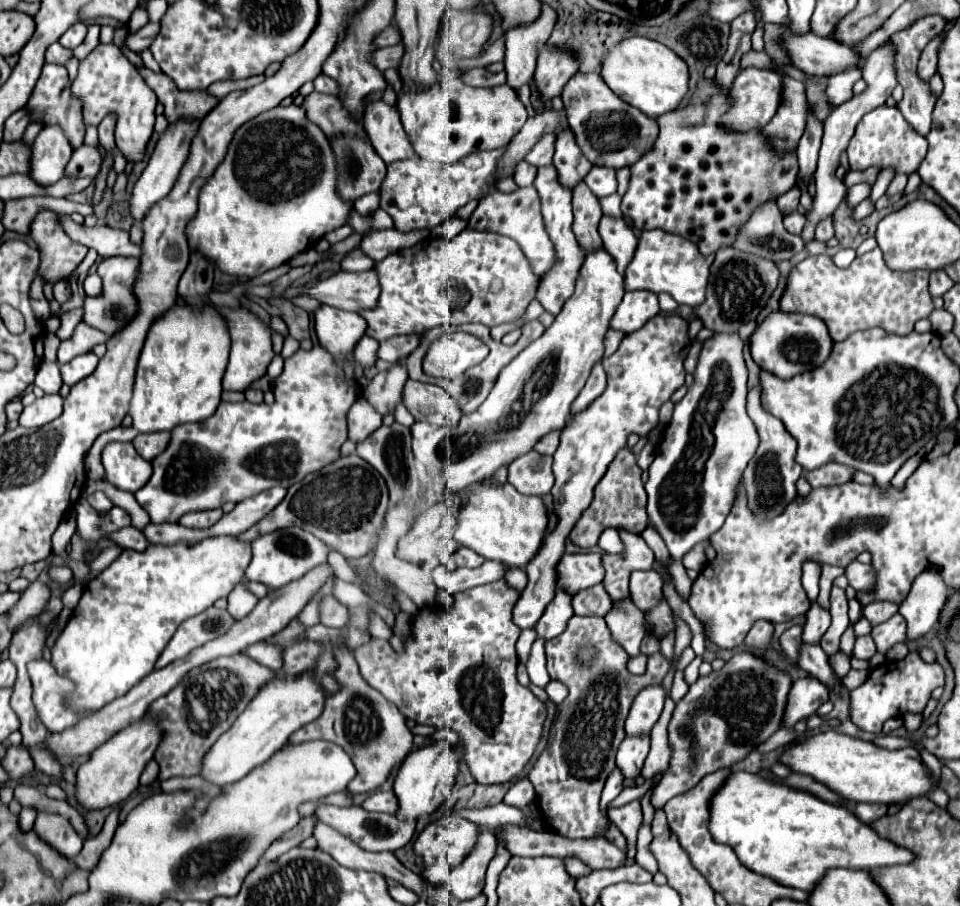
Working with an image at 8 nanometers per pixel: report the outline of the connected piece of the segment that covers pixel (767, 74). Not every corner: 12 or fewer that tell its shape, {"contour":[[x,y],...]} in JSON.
{"contour":[[740,70],[724,128],[764,128],[782,98],[782,74]]}

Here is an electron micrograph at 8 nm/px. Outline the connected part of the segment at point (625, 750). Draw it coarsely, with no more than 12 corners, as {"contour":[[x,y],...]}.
{"contour":[[648,734],[626,736],[616,766],[634,780],[650,750]]}

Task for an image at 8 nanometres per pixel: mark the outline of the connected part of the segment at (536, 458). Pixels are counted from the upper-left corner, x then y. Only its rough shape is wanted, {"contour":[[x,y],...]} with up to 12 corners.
{"contour":[[530,452],[508,466],[522,494],[554,486],[552,456]]}

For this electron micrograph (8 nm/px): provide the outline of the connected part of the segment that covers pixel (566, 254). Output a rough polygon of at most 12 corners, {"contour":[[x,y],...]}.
{"contour":[[554,166],[534,186],[556,250],[536,300],[556,316],[574,294],[586,254],[572,234],[572,192]]}

